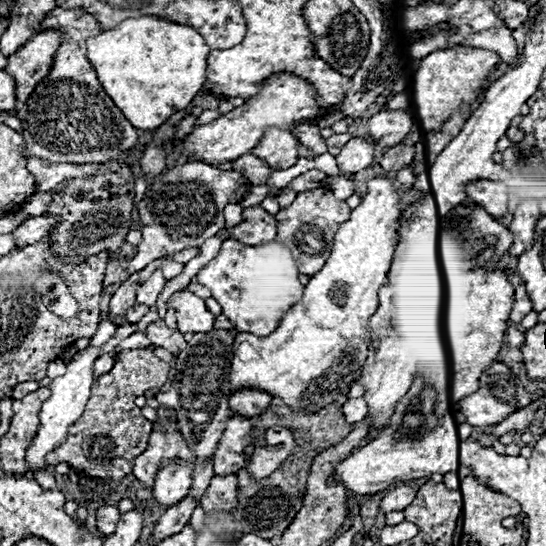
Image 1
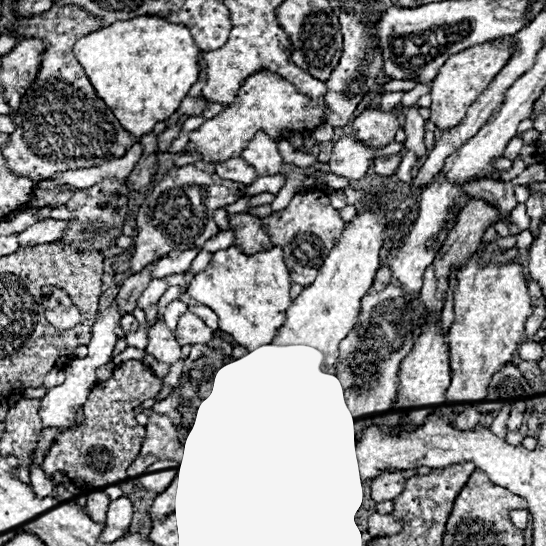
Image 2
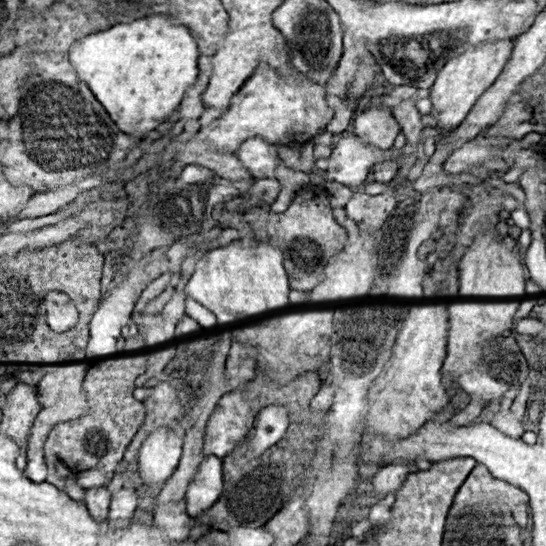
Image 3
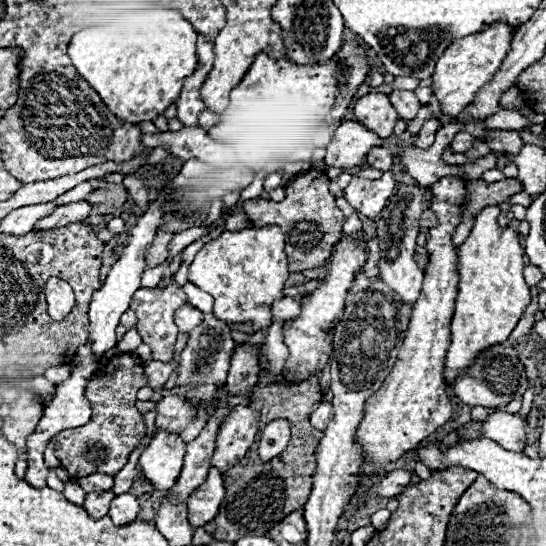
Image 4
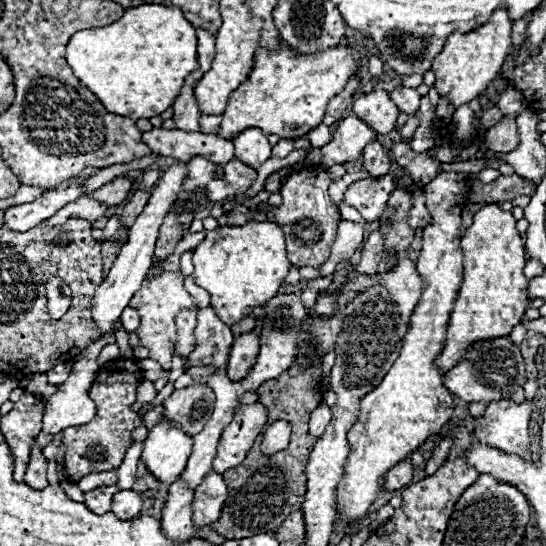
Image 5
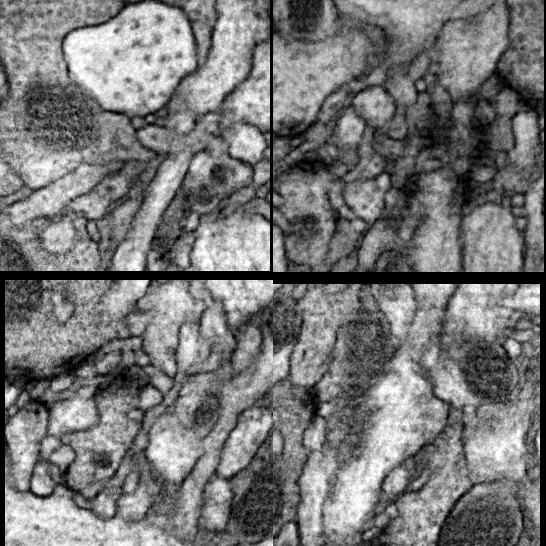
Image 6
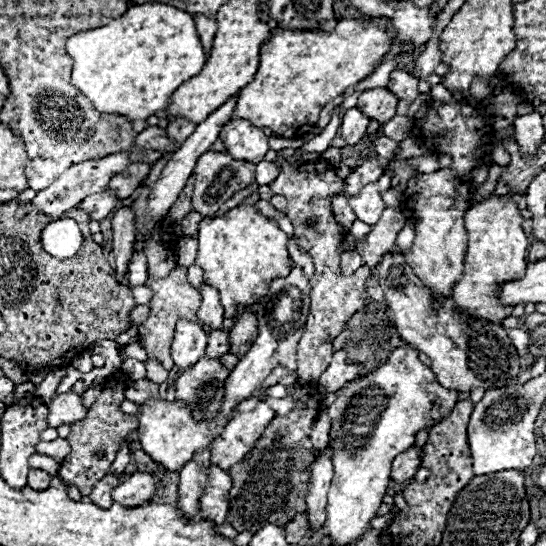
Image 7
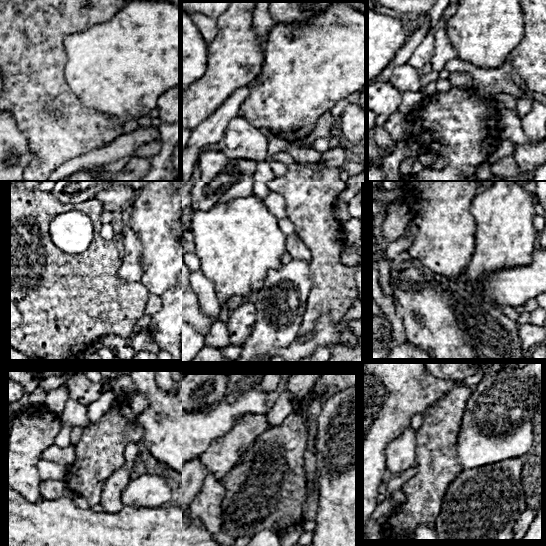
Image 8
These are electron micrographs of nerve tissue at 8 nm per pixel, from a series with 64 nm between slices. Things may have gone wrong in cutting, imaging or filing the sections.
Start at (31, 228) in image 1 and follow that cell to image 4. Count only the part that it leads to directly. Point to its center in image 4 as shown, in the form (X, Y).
(79, 211)

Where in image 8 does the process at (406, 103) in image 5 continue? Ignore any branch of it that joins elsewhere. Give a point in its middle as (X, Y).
(406, 79)

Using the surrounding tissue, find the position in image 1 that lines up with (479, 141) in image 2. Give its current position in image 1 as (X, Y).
(466, 137)

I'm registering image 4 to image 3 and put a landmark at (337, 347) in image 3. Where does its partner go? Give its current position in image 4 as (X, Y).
(338, 363)

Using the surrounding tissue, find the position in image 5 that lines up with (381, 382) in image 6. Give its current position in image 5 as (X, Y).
(387, 372)

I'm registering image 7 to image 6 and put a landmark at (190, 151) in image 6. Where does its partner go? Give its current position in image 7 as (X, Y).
(194, 153)

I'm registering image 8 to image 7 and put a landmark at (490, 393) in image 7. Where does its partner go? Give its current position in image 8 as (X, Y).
(485, 385)

